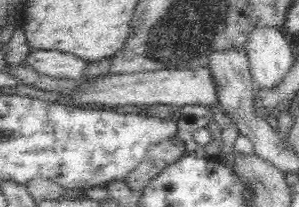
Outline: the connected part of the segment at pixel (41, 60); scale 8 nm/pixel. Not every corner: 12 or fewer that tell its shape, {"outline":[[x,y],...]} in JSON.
{"outline":[[31,49],[22,63],[41,75],[80,79],[88,64],[73,54]]}

